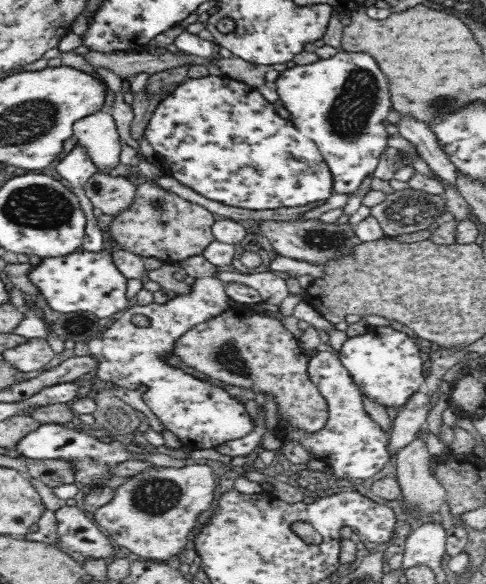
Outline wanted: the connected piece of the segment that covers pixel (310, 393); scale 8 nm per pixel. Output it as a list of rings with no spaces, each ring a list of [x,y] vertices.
[[[289,294],[280,304],[280,311],[276,315],[267,316],[233,305],[227,312],[221,312],[215,318],[209,318],[197,326],[190,328],[173,344],[173,355],[185,360],[185,366],[191,366],[203,374],[209,374],[213,380],[221,380],[227,384],[251,388],[257,392],[270,393],[274,396],[278,405],[277,417],[279,421],[285,421],[287,427],[295,427],[307,433],[320,431],[329,422],[330,411],[328,401],[314,382],[310,381],[307,365],[309,357],[305,356],[303,350],[298,346],[298,338],[289,332],[284,326],[283,320],[293,315],[293,308],[297,303],[303,301],[302,296]]]

